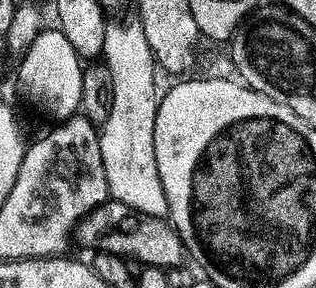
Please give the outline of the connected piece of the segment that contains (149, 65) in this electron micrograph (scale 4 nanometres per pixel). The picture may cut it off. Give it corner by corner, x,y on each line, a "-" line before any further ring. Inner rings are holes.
134,22
130,26
109,25
102,58
114,81
110,118
99,135
111,197
141,214
165,219
170,209
155,152
155,124
160,101
160,90
158,94
156,88
158,65
142,26

